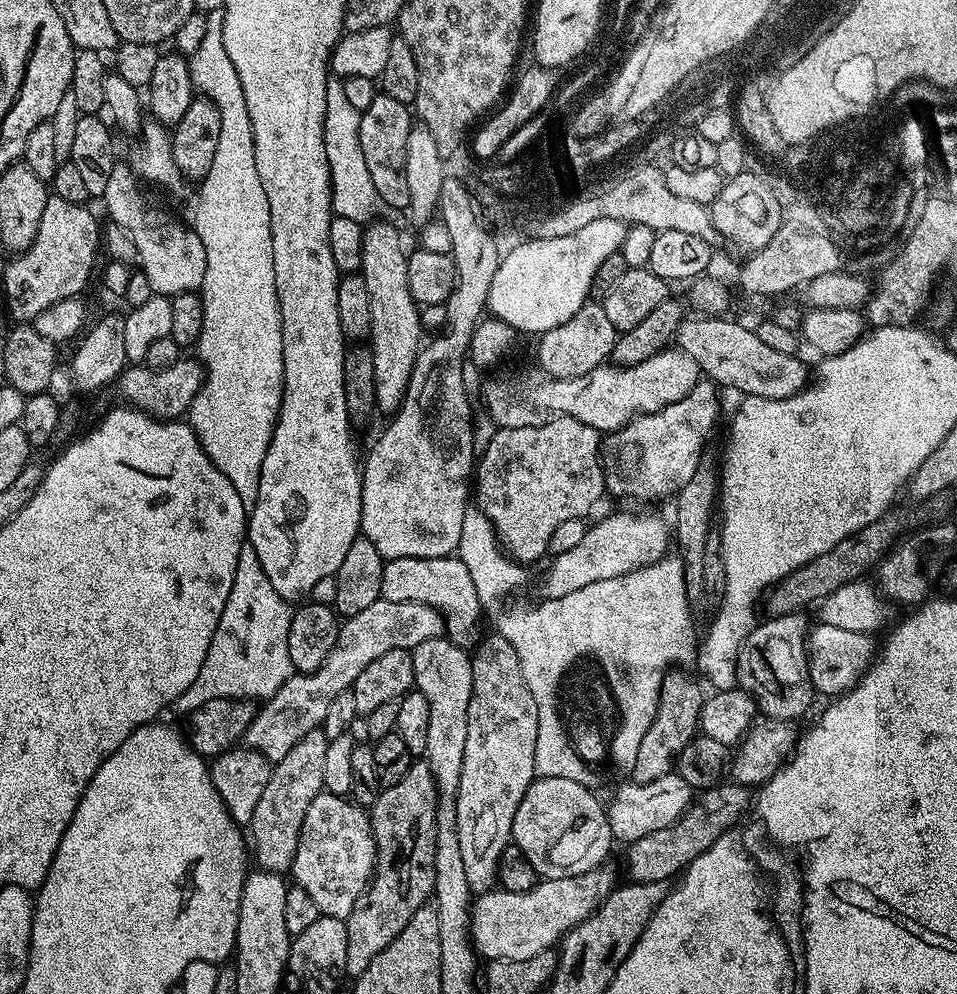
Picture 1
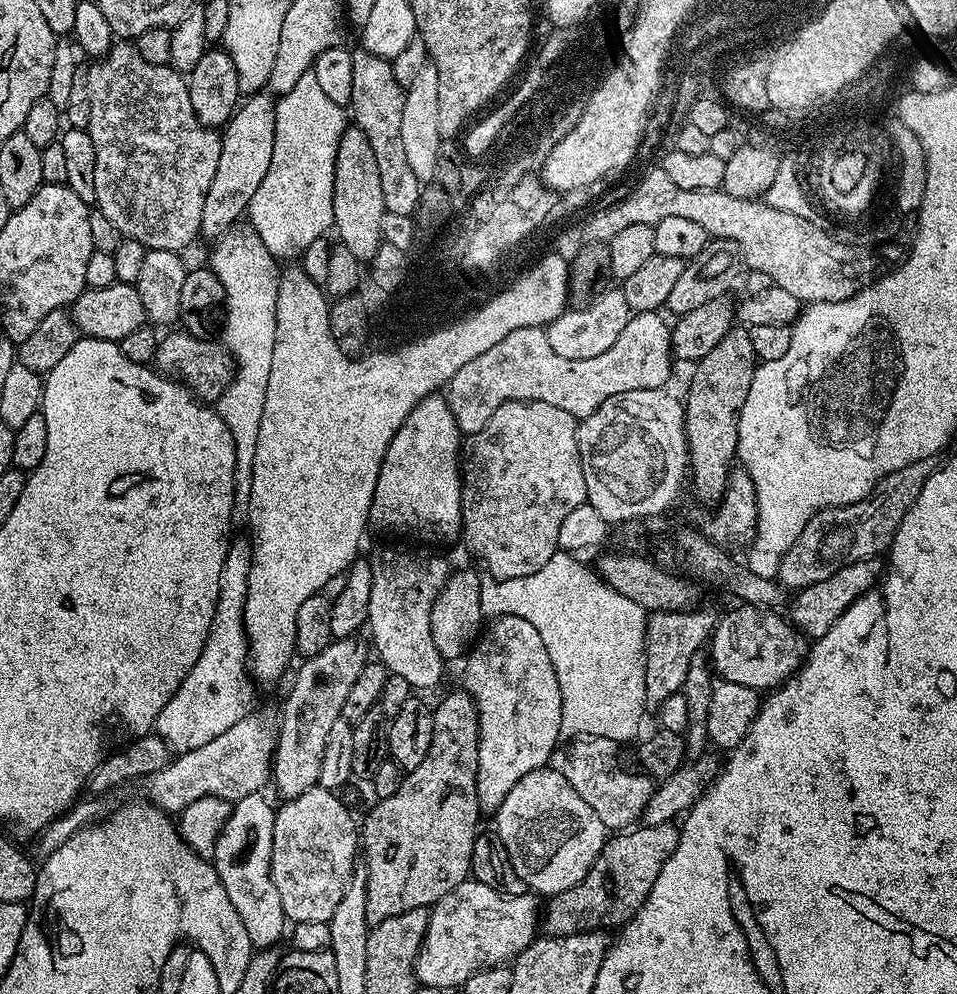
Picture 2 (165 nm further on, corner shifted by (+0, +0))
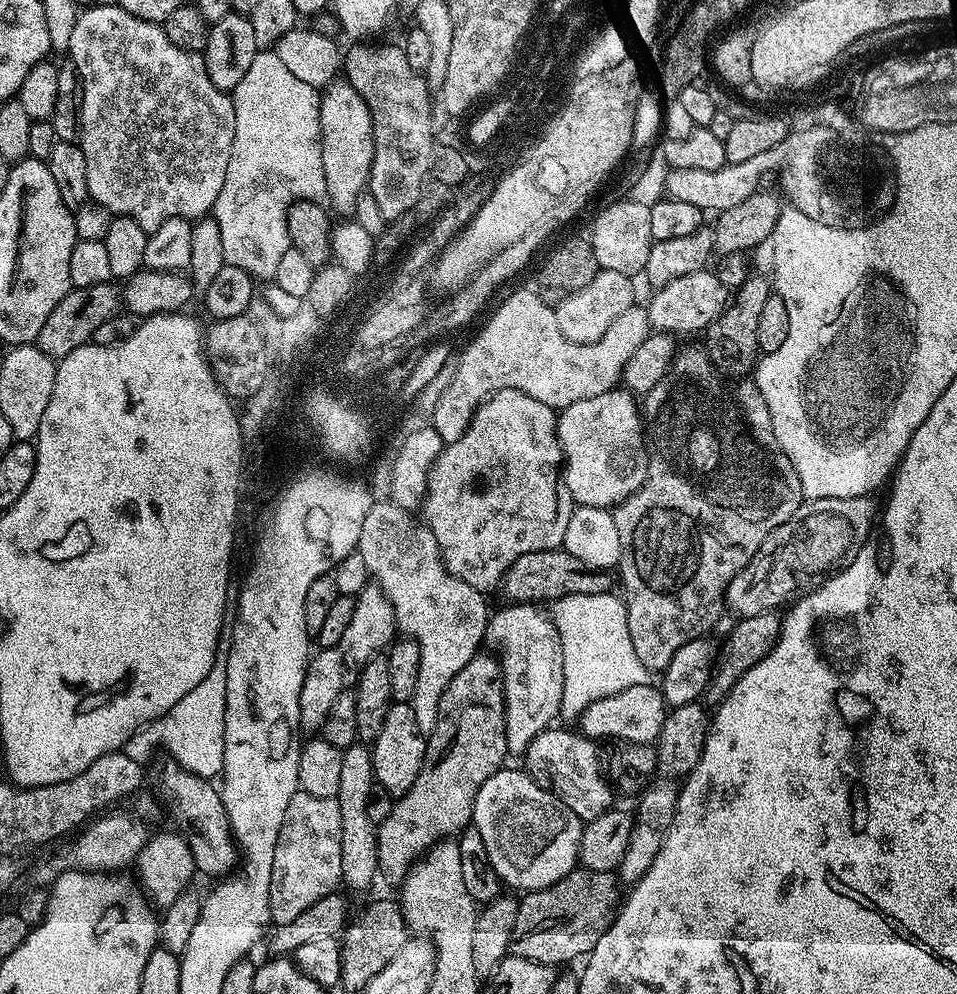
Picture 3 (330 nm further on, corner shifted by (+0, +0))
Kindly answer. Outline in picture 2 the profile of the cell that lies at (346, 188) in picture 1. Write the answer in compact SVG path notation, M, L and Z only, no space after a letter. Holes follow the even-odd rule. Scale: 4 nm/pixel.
M315 71L302 74L294 86L276 102L274 158L266 178L255 191L246 211L258 238L277 258L306 249L315 239L333 231L334 174L340 139L350 120L345 105L333 102L322 90Z

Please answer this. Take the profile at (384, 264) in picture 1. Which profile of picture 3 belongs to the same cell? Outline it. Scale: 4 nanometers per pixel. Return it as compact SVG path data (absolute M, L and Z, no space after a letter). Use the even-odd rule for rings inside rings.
M337 78L323 89L320 98L320 149L322 150L324 173L326 174L326 200L333 209L344 212L340 214L355 213L356 203L368 186L368 179L372 173L374 162L374 126L368 104L358 94L358 90L347 79Z

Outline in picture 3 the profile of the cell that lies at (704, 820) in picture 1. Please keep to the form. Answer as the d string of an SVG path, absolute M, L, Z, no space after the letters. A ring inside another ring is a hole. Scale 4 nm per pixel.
M573 870L569 876L539 890L528 890L519 897L518 914L514 918L514 934L512 935L511 955L521 956L534 962L542 962L553 966L564 966L567 960L575 956L587 957L592 947L606 934L606 930L616 919L618 905L622 900L622 892L616 889L618 880L610 872L590 872Z

